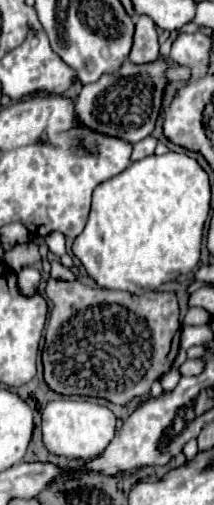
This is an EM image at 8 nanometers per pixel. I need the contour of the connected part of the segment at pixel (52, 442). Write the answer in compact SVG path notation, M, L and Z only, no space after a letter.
M63 397L48 406L42 412L42 440L52 454L60 454L74 460L86 460L98 456L116 432L116 416L106 406L100 406L90 400L78 400L74 397Z

